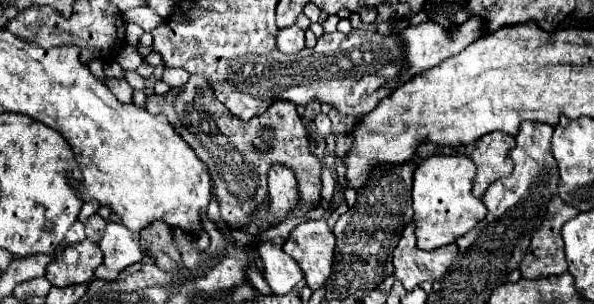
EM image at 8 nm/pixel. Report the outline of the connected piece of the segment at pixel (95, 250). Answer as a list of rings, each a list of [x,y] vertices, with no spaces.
[[[84,239],[74,245],[66,245],[54,253],[52,263],[46,267],[46,279],[56,287],[68,287],[76,283],[88,283],[94,277],[94,269],[102,263],[102,251],[96,243]]]

